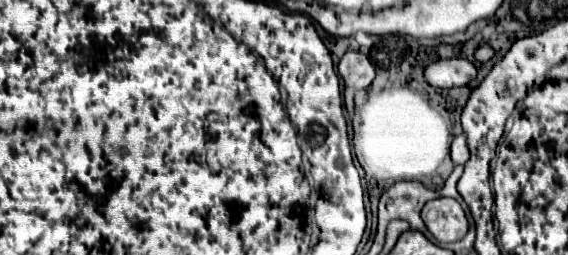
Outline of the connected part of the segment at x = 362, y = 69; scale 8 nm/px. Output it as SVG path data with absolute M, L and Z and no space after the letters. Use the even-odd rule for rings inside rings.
M360 51L346 53L338 63L338 71L346 83L346 95L350 97L354 91L366 89L376 77L376 69L372 61Z

